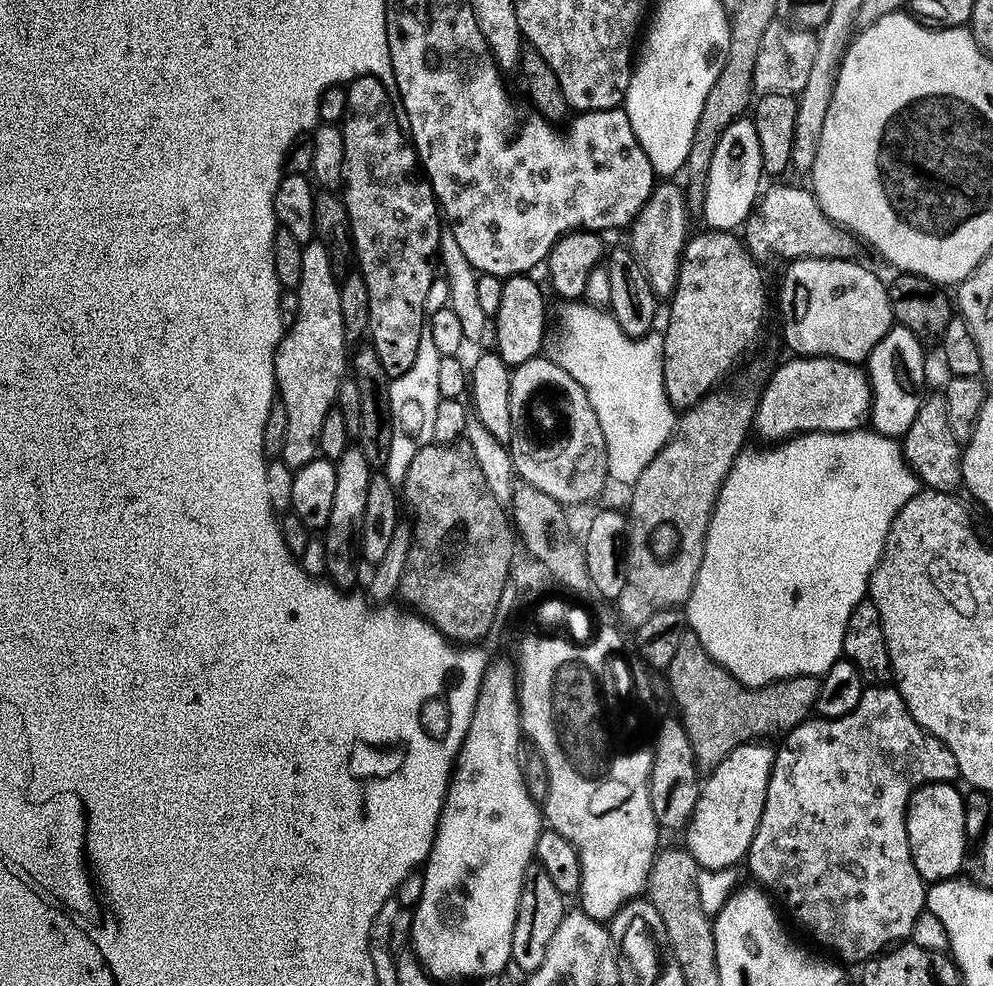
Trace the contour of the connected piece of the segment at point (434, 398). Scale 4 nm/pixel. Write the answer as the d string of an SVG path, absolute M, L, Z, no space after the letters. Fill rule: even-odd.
M425 335L418 346L418 358L414 358L414 366L406 370L406 374L395 377L390 383L390 406L393 437L390 442L390 452L384 458L384 475L390 483L397 486L403 485L406 470L414 455L424 445L433 443L434 421L436 408L441 396L438 388L438 366L441 358L440 352L434 346L431 336ZM416 408L424 408L424 424L416 424Z

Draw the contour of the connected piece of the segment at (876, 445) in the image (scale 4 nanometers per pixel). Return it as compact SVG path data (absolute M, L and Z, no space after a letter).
M871 430L806 432L765 448L768 448L765 452L740 451L731 470L726 474L710 518L702 566L698 566L698 578L686 605L687 627L702 642L713 660L747 688L761 688L774 680L788 680L791 676L819 678L830 670L830 666L834 666L836 660L841 659L846 622L865 599L868 577L880 560L886 534L898 510L902 510L902 506L906 506L906 502L910 502L910 498L914 498L922 488L920 479L904 455L903 447L893 437L879 436Z

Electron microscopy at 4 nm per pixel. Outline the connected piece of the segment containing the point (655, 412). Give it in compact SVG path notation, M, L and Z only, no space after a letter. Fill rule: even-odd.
M573 301L564 308L564 334L554 358L587 391L606 444L608 478L630 488L660 452L661 445L648 432L641 436L613 436L612 427L615 424L620 428L654 427L656 433L665 430L670 436L678 426L676 410L665 390L664 335L653 330L635 340L601 307ZM656 416L664 416L664 424L656 421Z

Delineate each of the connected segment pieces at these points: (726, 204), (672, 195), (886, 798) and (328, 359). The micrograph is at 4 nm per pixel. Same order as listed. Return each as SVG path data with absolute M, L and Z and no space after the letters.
M741 118L730 125L726 134L722 134L718 150L714 150L714 158L708 171L708 185L704 187L702 211L704 220L708 223L705 225L718 232L739 229L751 216L752 209L757 203L758 193L761 191L760 180L762 181L762 169L758 134L751 119Z
M660 182L652 189L646 206L630 225L632 253L638 258L638 266L646 272L650 280L650 290L654 290L657 298L671 297L676 289L676 279L680 273L680 261L684 258L684 245L690 239L688 232L688 208L686 192L676 182Z
M892 686L865 687L862 698L850 714L842 718L826 720L823 718L809 718L803 720L796 729L783 737L784 745L775 749L773 770L769 776L769 788L766 790L765 808L762 810L761 821L758 822L757 832L750 842L746 855L746 865L752 871L757 885L771 894L781 905L788 907L788 912L805 928L812 932L812 936L820 944L829 948L829 953L835 954L841 961L859 965L867 962L873 956L879 956L889 946L903 941L912 932L916 919L926 908L926 881L914 870L914 858L910 854L910 842L906 834L906 814L908 813L908 799L912 791L921 784L938 784L952 782L960 775L958 762L954 762L954 754L950 754L948 747L938 738L934 738L910 714L906 702L900 693Z
M309 242L302 250L302 282L295 289L296 321L290 324L286 335L276 347L276 390L279 403L284 403L284 441L280 444L280 456L288 470L306 466L306 462L317 459L321 451L319 435L328 413L337 403L340 383L346 380L346 361L350 356L350 345L344 337L342 322L342 302L340 285L332 272L332 263L326 246L319 242Z

